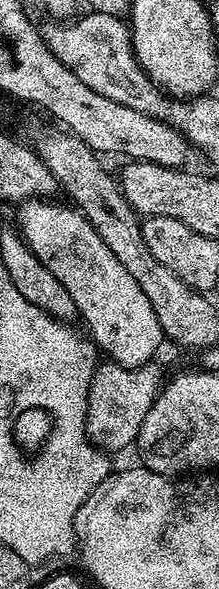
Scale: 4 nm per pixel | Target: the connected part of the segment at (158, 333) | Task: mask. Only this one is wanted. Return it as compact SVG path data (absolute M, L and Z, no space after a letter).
M55 200L24 201L18 208L22 237L36 257L58 278L75 302L98 346L112 363L138 368L150 363L165 340L158 315L127 268L111 253L86 217L74 207L60 208Z

